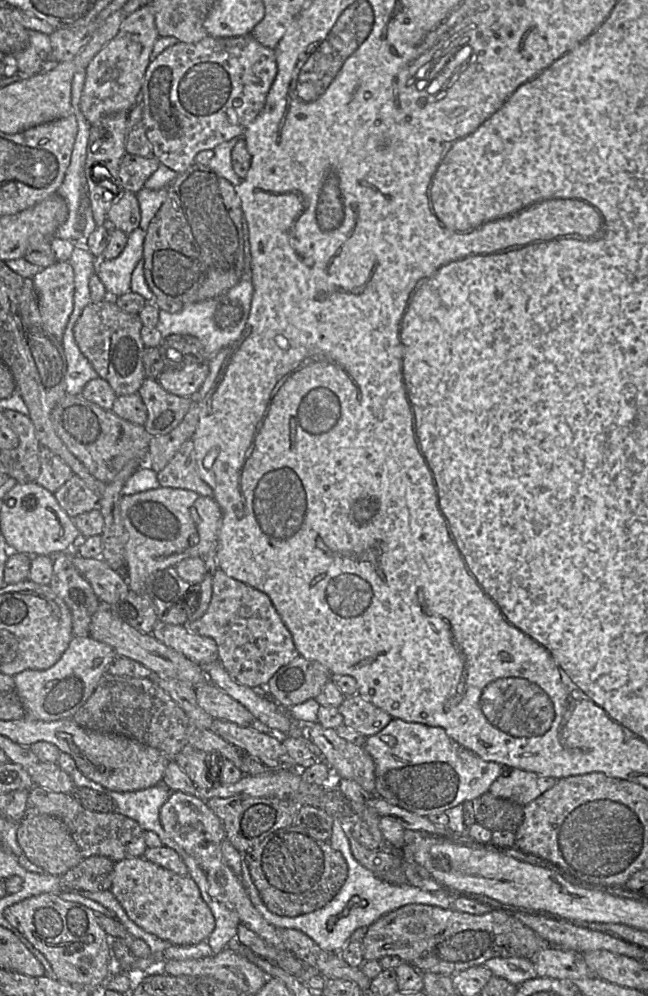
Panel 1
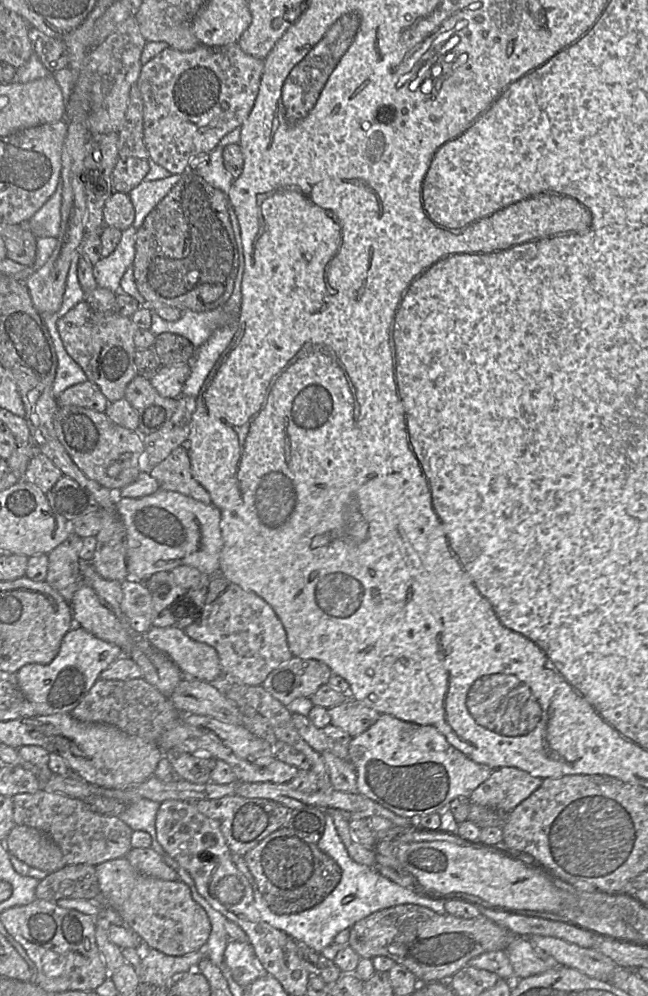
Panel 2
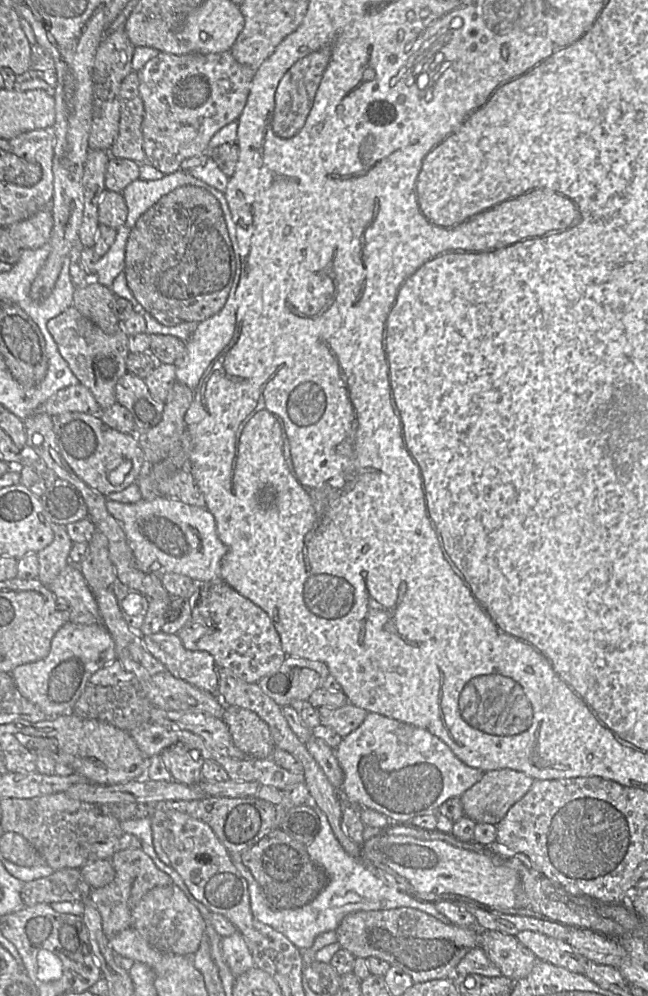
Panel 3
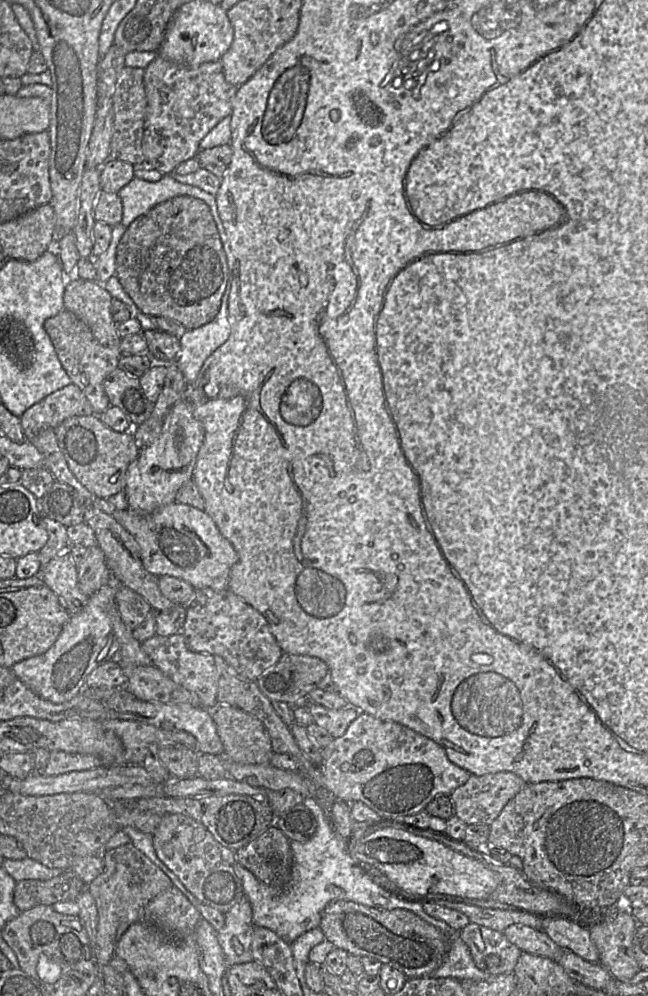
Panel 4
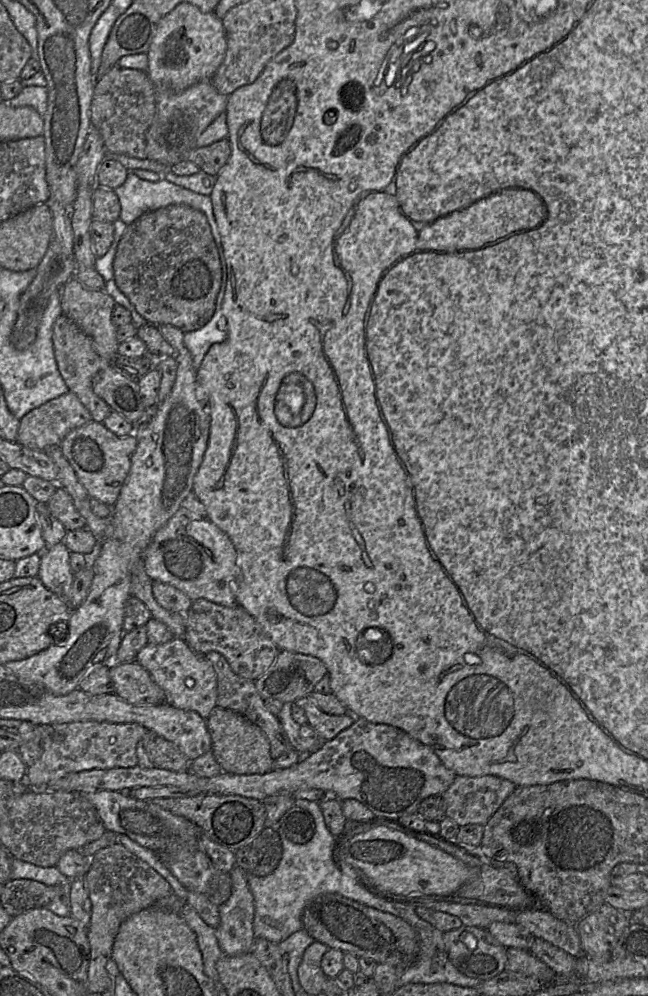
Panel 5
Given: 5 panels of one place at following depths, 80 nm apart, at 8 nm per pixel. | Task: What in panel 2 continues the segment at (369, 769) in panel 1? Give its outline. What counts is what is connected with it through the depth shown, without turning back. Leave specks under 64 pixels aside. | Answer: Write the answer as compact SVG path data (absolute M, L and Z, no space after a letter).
M292 714L292 722L302 739L315 751L319 753L330 752L348 761L348 745L336 742L328 737L322 729L315 727L307 716Z

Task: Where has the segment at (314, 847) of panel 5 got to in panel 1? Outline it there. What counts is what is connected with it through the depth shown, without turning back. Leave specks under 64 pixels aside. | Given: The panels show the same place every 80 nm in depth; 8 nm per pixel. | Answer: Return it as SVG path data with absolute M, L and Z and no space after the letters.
M335 819L329 838L331 847L339 851L348 865L348 875L337 895L324 907L297 917L280 916L271 912L263 902L252 879L248 864L242 858L242 881L255 908L263 918L276 928L292 928L312 938L324 951L341 951L348 944L352 933L360 927L368 927L381 916L407 904L426 904L440 908L450 908L454 898L459 894L451 893L446 888L439 891L425 891L409 884L391 884L376 877L369 869L361 865L352 855L350 843L345 833L347 824Z

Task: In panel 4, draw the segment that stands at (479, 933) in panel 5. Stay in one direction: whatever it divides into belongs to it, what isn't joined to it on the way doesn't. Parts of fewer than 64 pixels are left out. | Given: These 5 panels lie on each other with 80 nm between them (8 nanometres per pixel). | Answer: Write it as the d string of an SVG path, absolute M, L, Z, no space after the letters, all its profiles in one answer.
M476 923L455 932L468 946L475 965L489 975L513 972L522 950L505 935Z

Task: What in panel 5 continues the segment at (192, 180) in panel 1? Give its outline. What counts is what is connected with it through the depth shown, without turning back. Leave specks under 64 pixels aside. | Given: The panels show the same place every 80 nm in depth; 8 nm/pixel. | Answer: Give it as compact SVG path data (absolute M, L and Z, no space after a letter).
M177 204L159 208L127 225L113 260L113 279L148 324L172 325L183 333L202 328L212 318L222 281L219 252L206 215Z

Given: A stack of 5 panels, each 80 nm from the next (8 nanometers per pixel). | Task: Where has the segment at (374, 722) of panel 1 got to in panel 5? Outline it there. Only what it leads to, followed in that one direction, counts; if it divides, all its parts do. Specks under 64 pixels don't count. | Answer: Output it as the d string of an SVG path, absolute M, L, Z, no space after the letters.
M308 696L301 697L294 703L304 710L307 724L326 741L336 737L356 720L356 715L348 713L348 710L343 715L325 713Z

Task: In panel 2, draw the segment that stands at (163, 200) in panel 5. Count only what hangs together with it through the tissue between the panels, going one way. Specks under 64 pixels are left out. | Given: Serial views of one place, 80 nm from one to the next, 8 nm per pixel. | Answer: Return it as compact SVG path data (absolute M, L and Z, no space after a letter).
M171 174L160 180L143 180L128 193L135 208L135 219L132 224L134 228L140 228L146 216L180 181L182 176L182 174Z

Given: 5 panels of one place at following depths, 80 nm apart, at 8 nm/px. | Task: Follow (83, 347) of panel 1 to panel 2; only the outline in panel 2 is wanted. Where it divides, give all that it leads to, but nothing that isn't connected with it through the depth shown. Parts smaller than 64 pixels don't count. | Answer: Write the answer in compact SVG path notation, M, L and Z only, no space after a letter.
M85 301L79 302L57 321L64 348L82 368L87 380L96 384L109 403L124 398L128 383L137 376L134 333L138 329L131 317L94 311Z

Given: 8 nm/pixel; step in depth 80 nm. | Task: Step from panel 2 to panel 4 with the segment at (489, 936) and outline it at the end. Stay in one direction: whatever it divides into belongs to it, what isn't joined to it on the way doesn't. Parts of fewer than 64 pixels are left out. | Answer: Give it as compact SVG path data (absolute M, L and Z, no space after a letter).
M335 900L324 908L318 928L336 948L389 964L402 971L408 979L431 976L442 965L449 950L449 940L440 929L406 909L379 909Z

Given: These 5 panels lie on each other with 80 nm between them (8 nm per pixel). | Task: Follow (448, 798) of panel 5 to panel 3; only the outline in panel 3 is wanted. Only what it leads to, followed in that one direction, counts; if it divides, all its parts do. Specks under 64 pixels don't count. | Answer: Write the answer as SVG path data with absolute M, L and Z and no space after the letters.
M513 769L484 772L481 779L460 797L464 814L476 823L497 825L508 810L529 791L534 781L532 777Z

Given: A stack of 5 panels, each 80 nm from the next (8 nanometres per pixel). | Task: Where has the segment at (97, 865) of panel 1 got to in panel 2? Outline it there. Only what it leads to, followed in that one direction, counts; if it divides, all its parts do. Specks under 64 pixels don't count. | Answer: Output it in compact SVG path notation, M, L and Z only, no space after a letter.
M70 864L41 879L35 890L36 899L56 902L63 898L93 900L102 894L96 866Z

